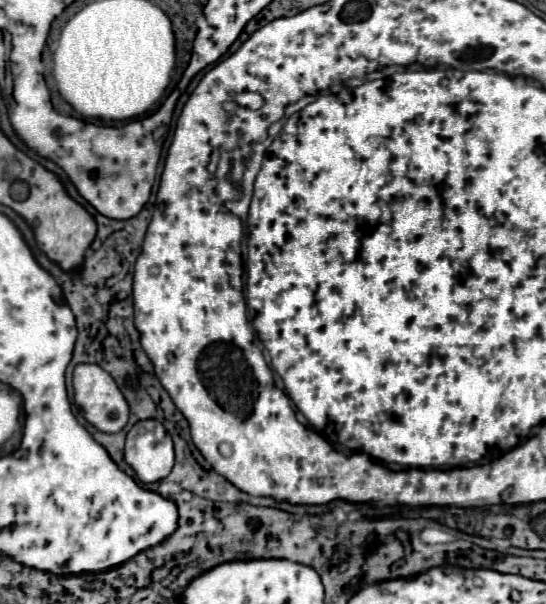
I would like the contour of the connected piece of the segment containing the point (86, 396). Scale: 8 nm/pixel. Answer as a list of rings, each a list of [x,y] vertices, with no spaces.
[[[78,364],[74,368],[74,400],[82,408],[84,418],[100,432],[120,432],[128,422],[128,406],[122,392],[114,386],[114,378],[96,364]]]

